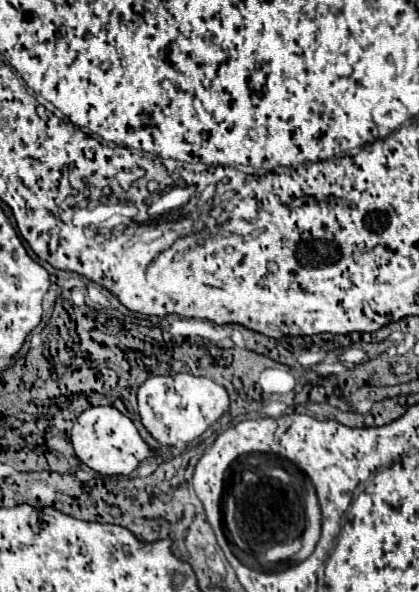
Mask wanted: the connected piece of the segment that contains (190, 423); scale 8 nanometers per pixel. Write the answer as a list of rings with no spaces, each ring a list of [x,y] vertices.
[[[193,374],[151,376],[141,384],[137,402],[143,426],[163,446],[175,446],[179,442],[191,442],[199,438],[229,410],[227,390],[209,378]]]

